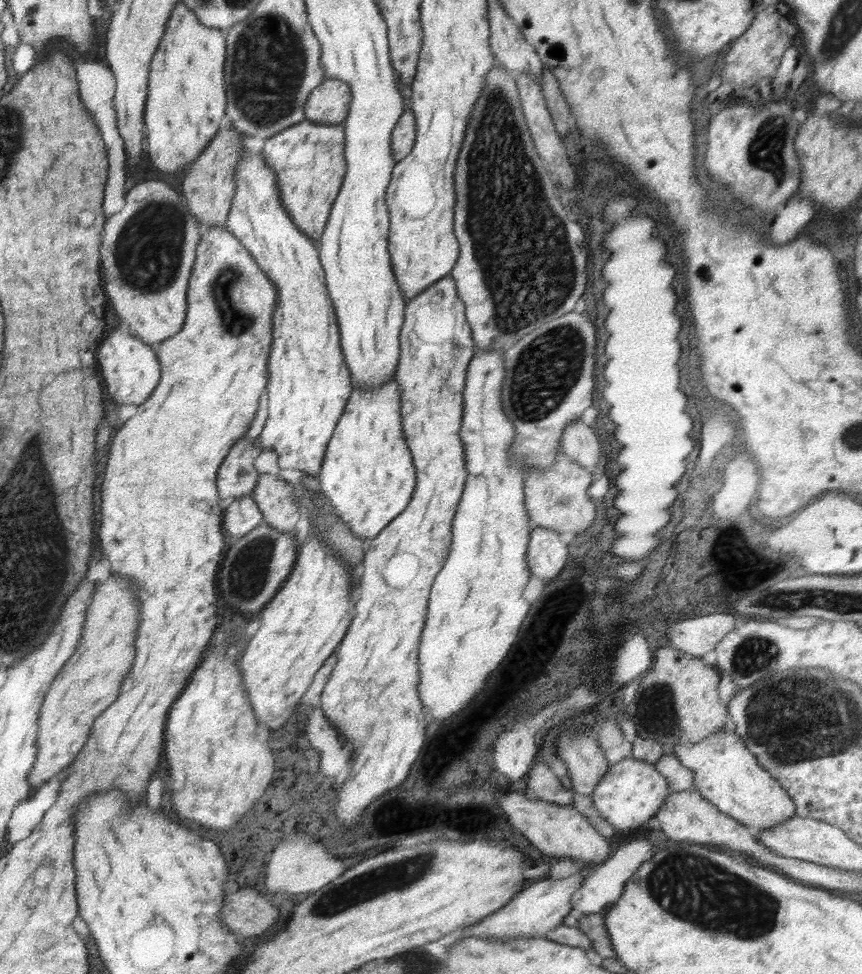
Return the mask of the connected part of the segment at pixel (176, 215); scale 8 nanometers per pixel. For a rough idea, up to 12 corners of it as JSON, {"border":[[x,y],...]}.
{"border":[[145,180],[108,218],[114,314],[146,344],[182,330],[206,232]]}

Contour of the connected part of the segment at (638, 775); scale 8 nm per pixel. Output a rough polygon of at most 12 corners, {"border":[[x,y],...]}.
{"border":[[652,763],[610,766],[591,799],[617,830],[638,830],[671,791]]}

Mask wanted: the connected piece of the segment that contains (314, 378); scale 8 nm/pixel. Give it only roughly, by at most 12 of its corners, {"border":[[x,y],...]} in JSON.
{"border":[[242,149],[226,229],[278,289],[261,449],[320,472],[352,394],[319,247]]}

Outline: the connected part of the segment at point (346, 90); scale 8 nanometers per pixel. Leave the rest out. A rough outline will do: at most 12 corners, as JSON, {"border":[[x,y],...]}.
{"border":[[324,79],[306,101],[306,120],[344,123],[352,91]]}

